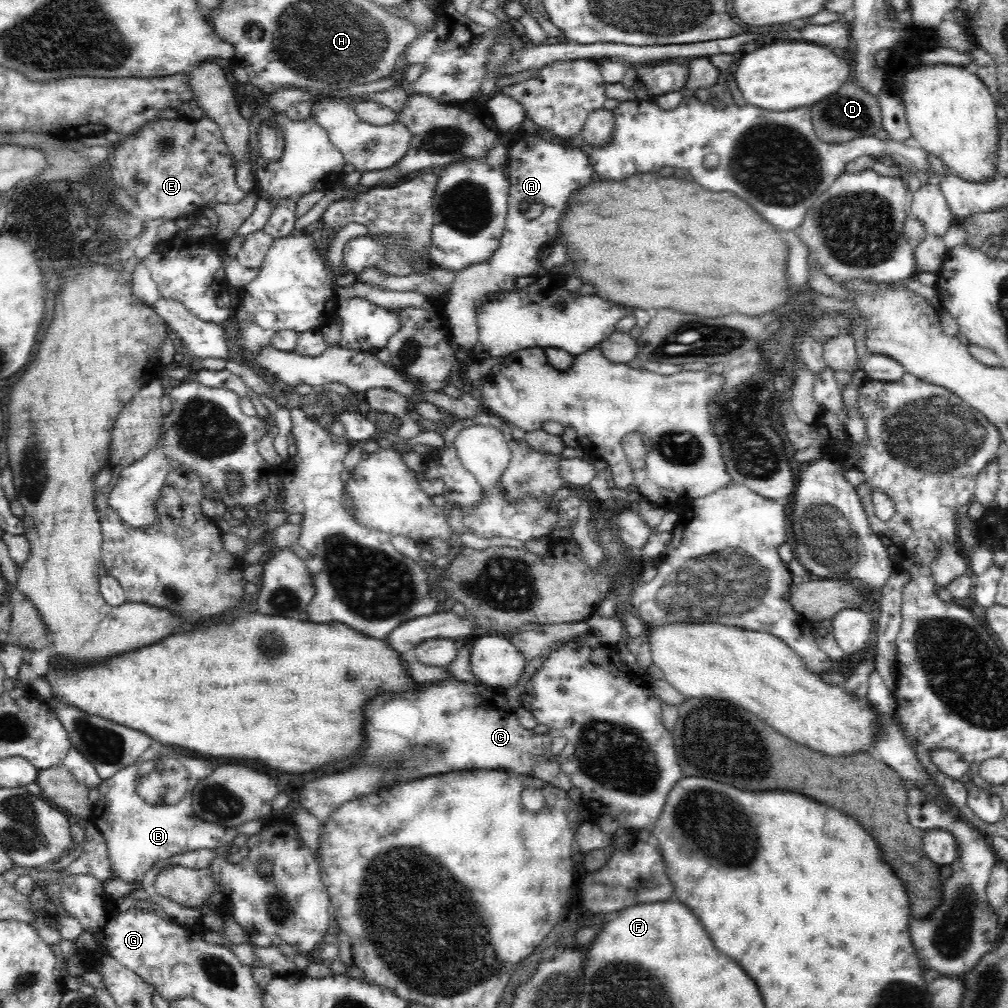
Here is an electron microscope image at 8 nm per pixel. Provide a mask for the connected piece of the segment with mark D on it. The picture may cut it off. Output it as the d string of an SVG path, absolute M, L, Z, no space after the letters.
M846 80L834 94L822 98L812 106L813 131L818 140L828 144L844 144L861 136L874 136L882 125L882 113L875 96L862 89L856 82Z

